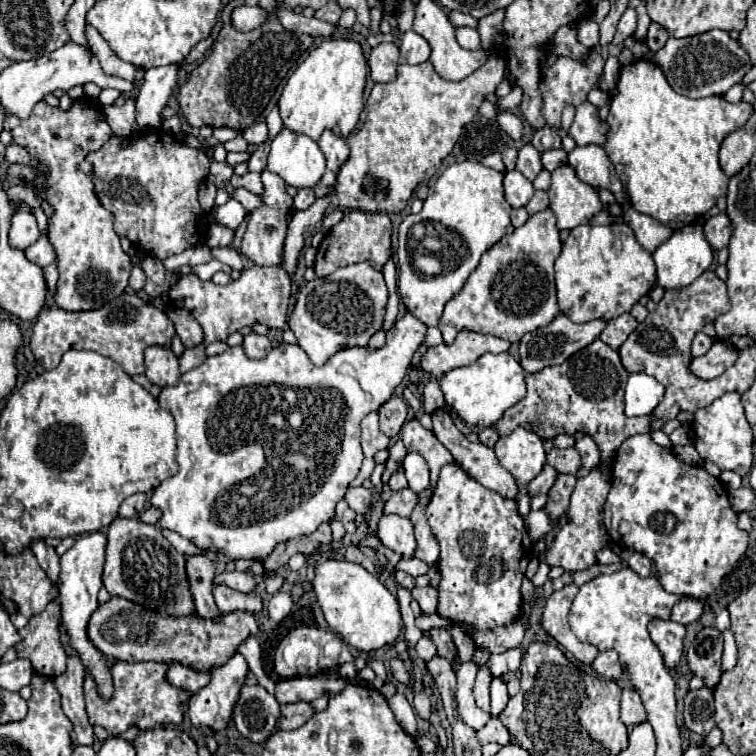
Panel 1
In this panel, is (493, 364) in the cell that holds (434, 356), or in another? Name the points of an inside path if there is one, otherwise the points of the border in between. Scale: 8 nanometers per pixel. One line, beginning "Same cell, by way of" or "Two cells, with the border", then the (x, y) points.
Two cells, with the border (439, 378), (457, 367), (474, 363), (485, 353), (499, 354), (509, 352)

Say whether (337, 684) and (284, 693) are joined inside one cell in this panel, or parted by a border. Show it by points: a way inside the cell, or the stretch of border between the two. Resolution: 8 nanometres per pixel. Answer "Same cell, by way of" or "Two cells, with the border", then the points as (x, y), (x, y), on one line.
Same cell, by way of (310, 685)

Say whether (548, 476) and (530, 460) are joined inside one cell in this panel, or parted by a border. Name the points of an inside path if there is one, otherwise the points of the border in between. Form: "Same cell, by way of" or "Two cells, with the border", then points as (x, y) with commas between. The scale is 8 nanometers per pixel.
Two cells, with the border (524, 490), (526, 486), (535, 477), (537, 477), (537, 475), (539, 475), (541, 471), (543, 471), (543, 467), (545, 467), (545, 465), (547, 464)

